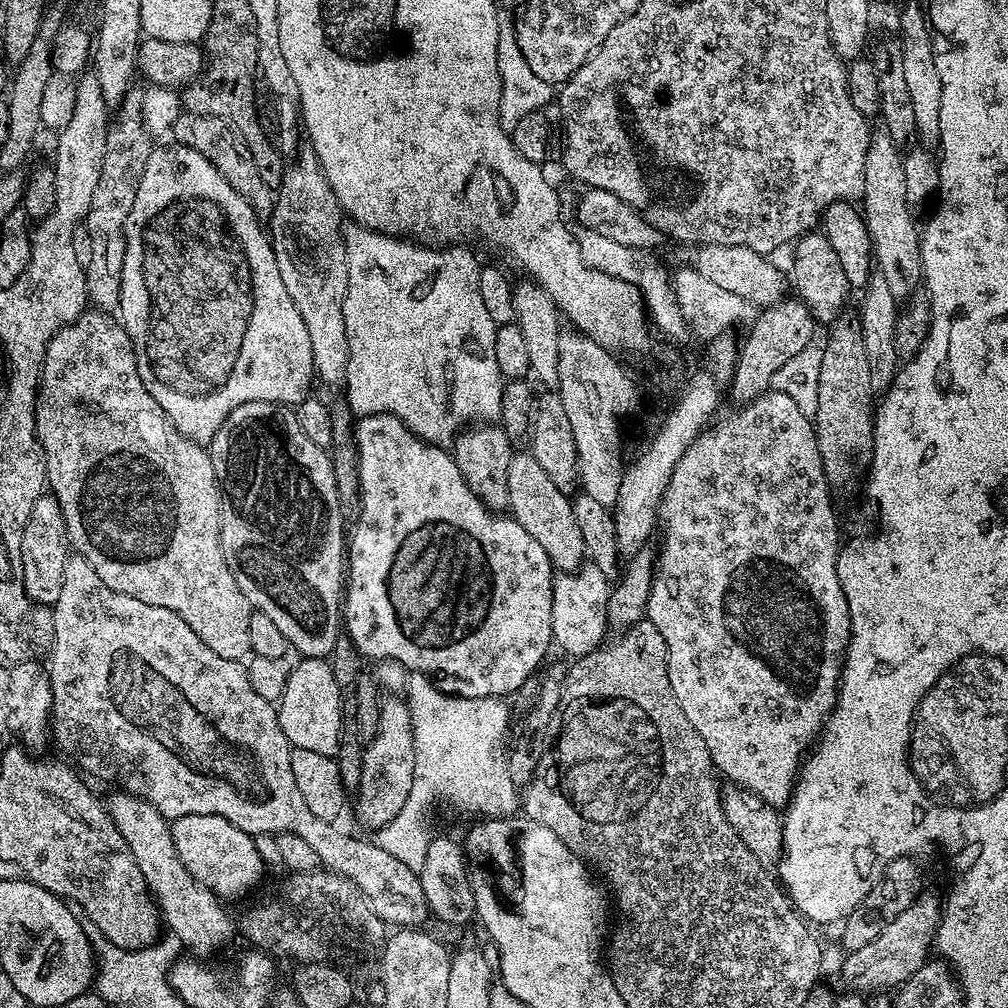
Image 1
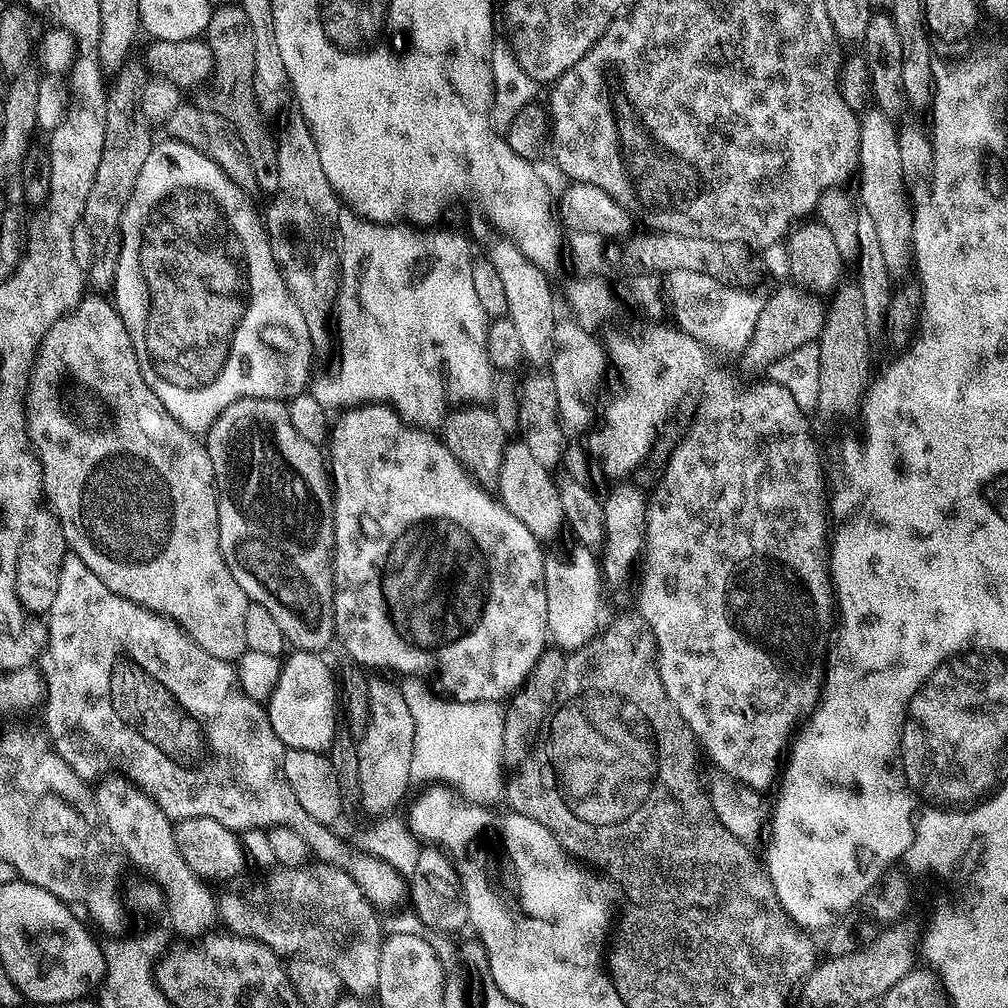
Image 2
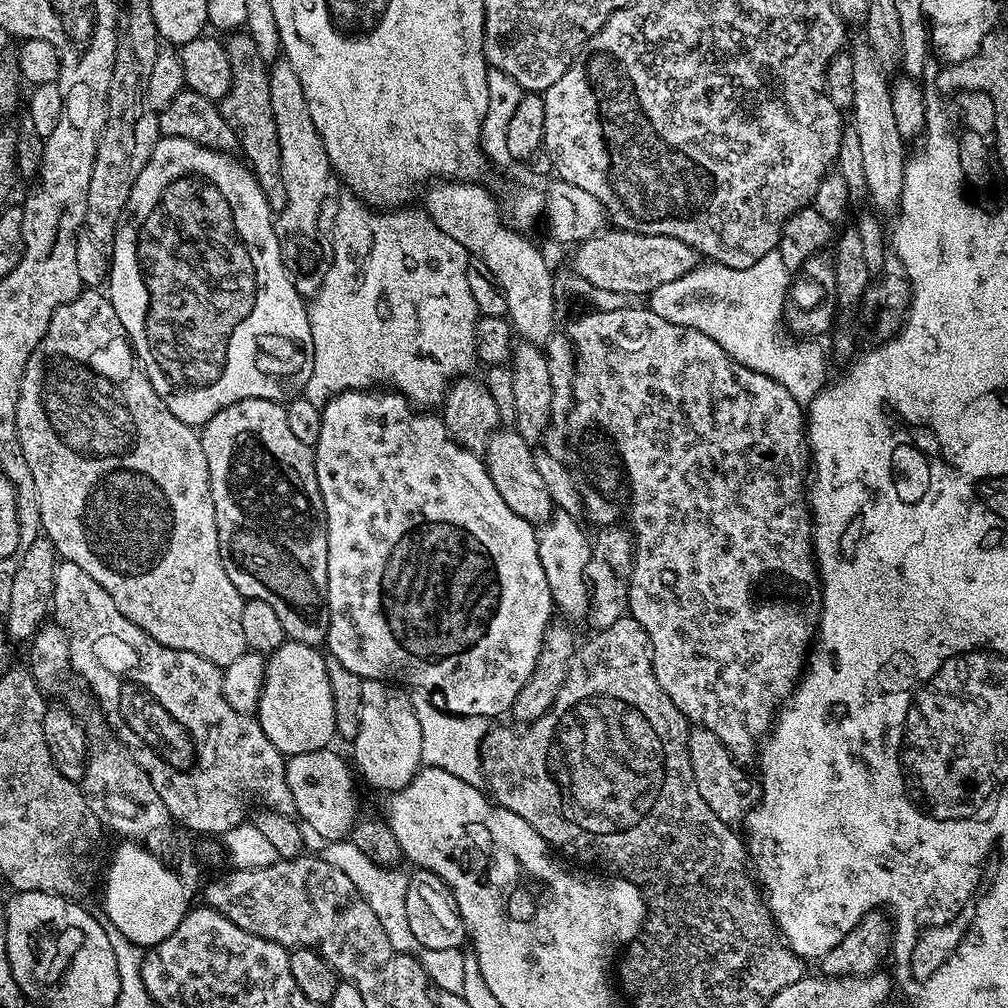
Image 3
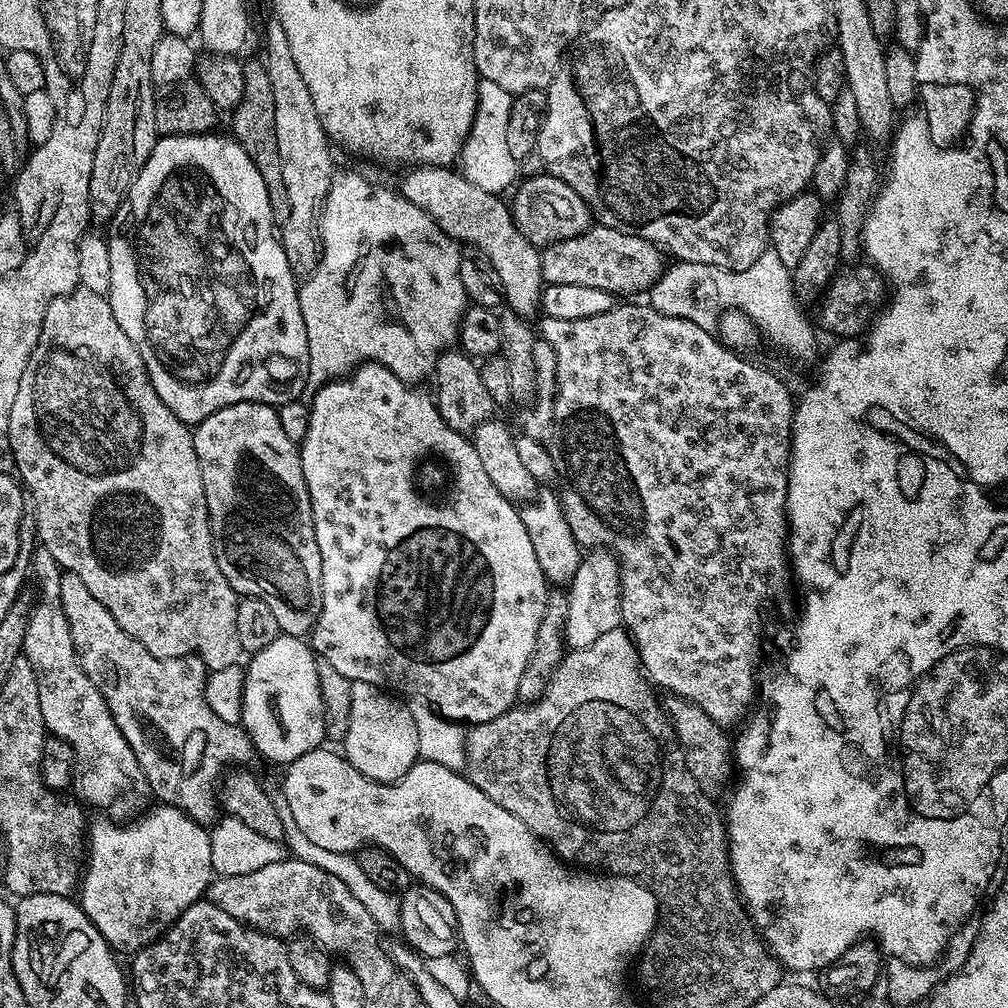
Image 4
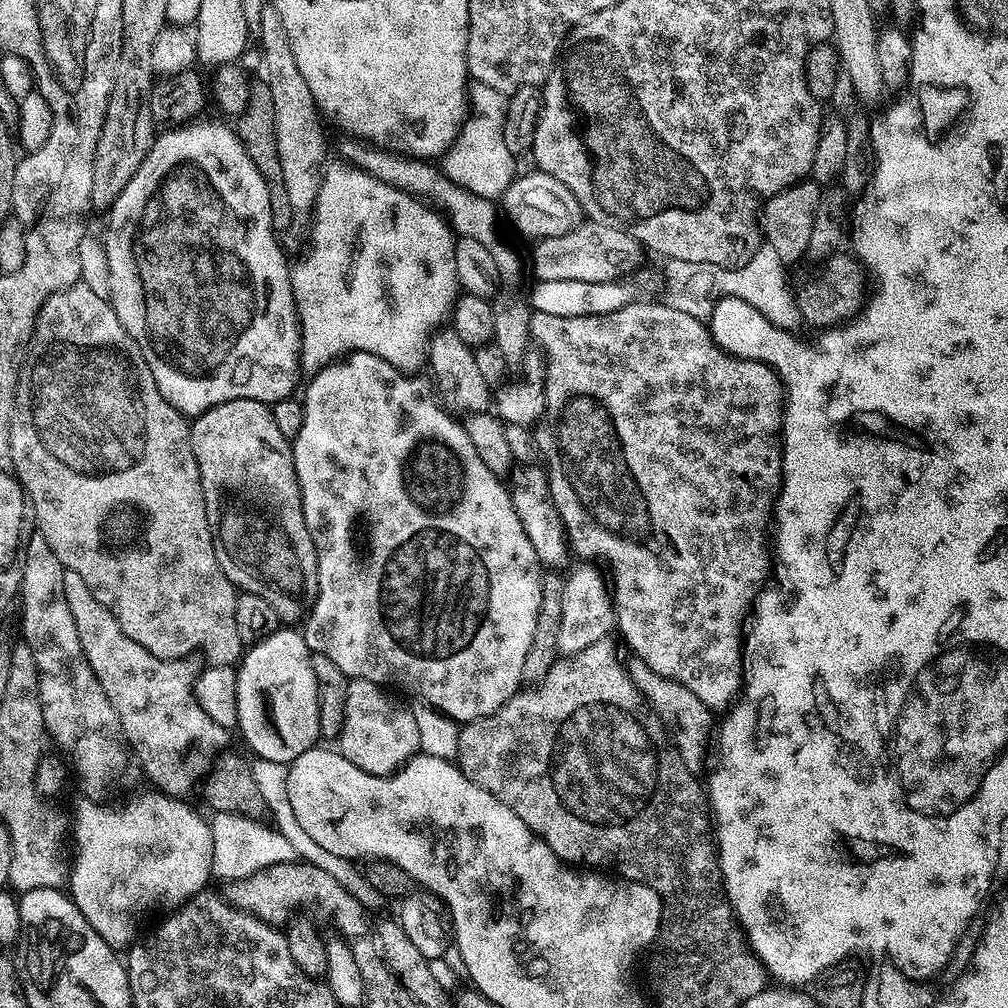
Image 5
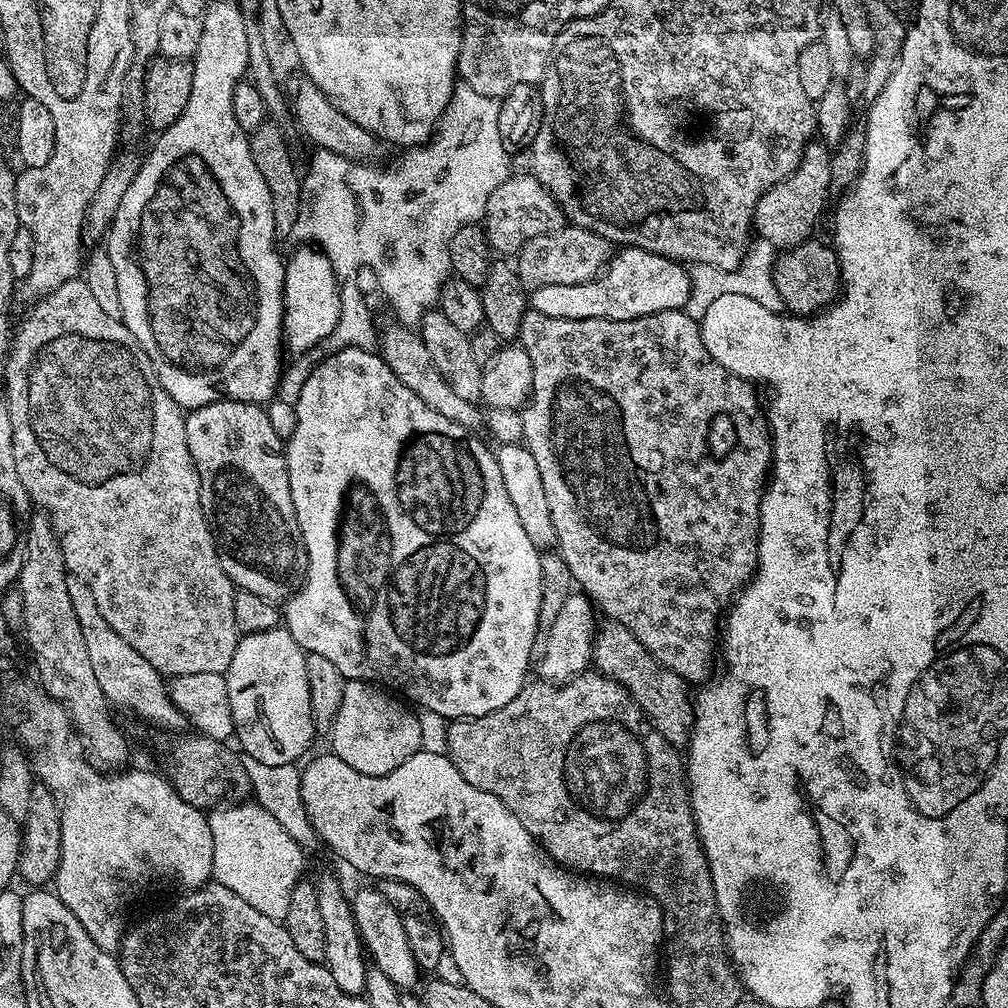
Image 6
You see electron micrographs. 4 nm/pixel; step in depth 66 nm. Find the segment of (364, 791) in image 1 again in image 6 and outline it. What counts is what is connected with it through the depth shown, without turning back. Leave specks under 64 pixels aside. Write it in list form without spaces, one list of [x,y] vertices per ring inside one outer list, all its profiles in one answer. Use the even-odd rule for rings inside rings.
[[[367,680],[347,681],[342,690],[342,706],[338,706],[338,718],[334,718],[330,733],[331,755],[342,758],[346,766],[354,766],[354,770],[371,776],[385,776],[402,766],[406,758],[421,751],[422,738],[417,713],[403,706],[408,707],[383,687],[369,684]]]

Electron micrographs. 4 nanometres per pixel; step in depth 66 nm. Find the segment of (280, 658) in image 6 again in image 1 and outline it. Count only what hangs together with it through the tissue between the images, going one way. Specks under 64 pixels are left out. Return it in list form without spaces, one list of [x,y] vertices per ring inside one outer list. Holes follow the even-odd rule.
[[[304,658],[286,678],[276,717],[292,748],[314,750],[314,754],[335,757],[341,723],[341,690],[334,678],[331,663],[324,658]]]

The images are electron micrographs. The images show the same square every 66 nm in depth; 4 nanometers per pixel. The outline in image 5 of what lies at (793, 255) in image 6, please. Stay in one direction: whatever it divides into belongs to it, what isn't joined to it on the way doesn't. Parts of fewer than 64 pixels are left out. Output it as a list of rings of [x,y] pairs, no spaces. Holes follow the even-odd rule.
[[[835,254],[827,257],[823,262],[817,263],[817,268],[813,272],[808,272],[800,281],[795,281],[794,293],[796,295],[796,305],[800,311],[801,321],[805,325],[816,328],[812,330],[823,330],[826,328],[834,328],[837,324],[845,323],[852,319],[866,303],[866,288],[864,292],[864,280],[866,284],[866,274],[862,269],[860,262],[855,255]]]

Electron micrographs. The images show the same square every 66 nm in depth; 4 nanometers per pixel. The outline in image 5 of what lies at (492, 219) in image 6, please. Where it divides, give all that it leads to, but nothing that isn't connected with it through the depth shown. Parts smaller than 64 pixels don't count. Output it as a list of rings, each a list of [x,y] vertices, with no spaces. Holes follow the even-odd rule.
[[[532,170],[517,175],[512,185],[505,190],[502,197],[502,212],[508,215],[508,220],[524,236],[529,236],[532,242],[546,238],[558,238],[558,234],[566,234],[582,223],[580,206],[570,190],[551,177],[550,174]]]

